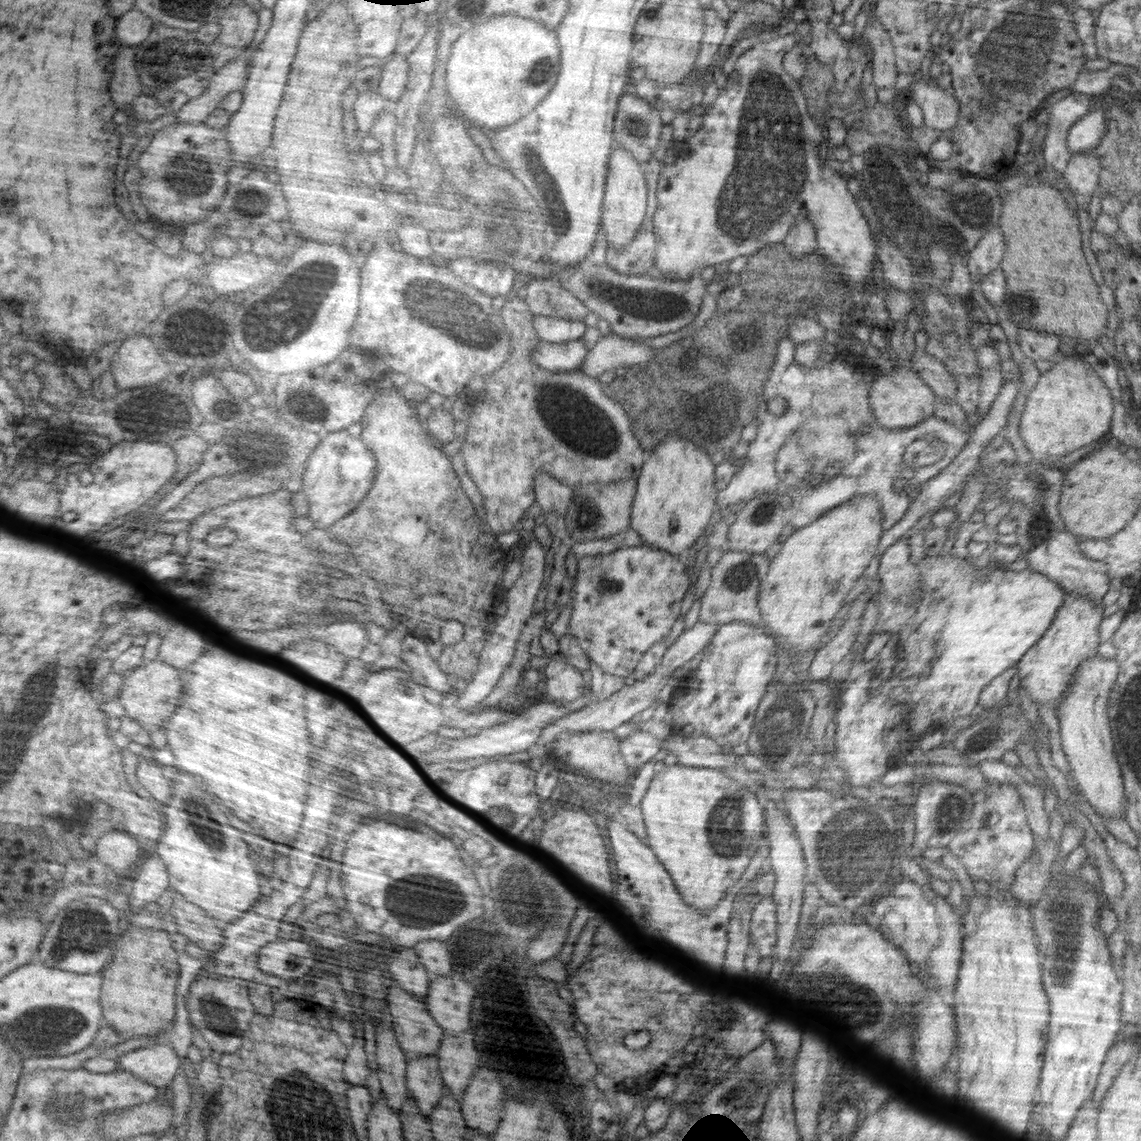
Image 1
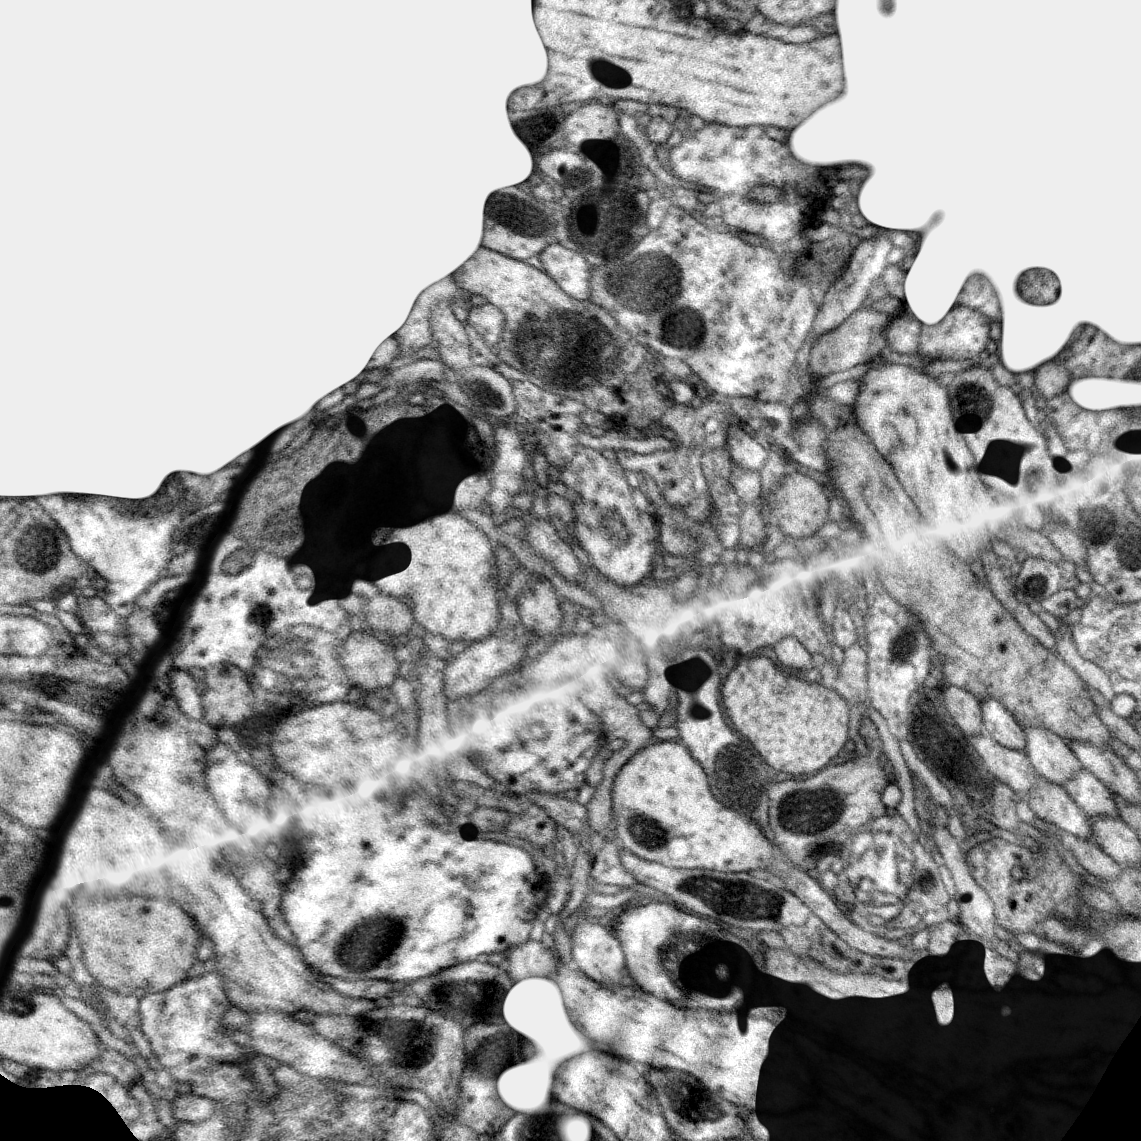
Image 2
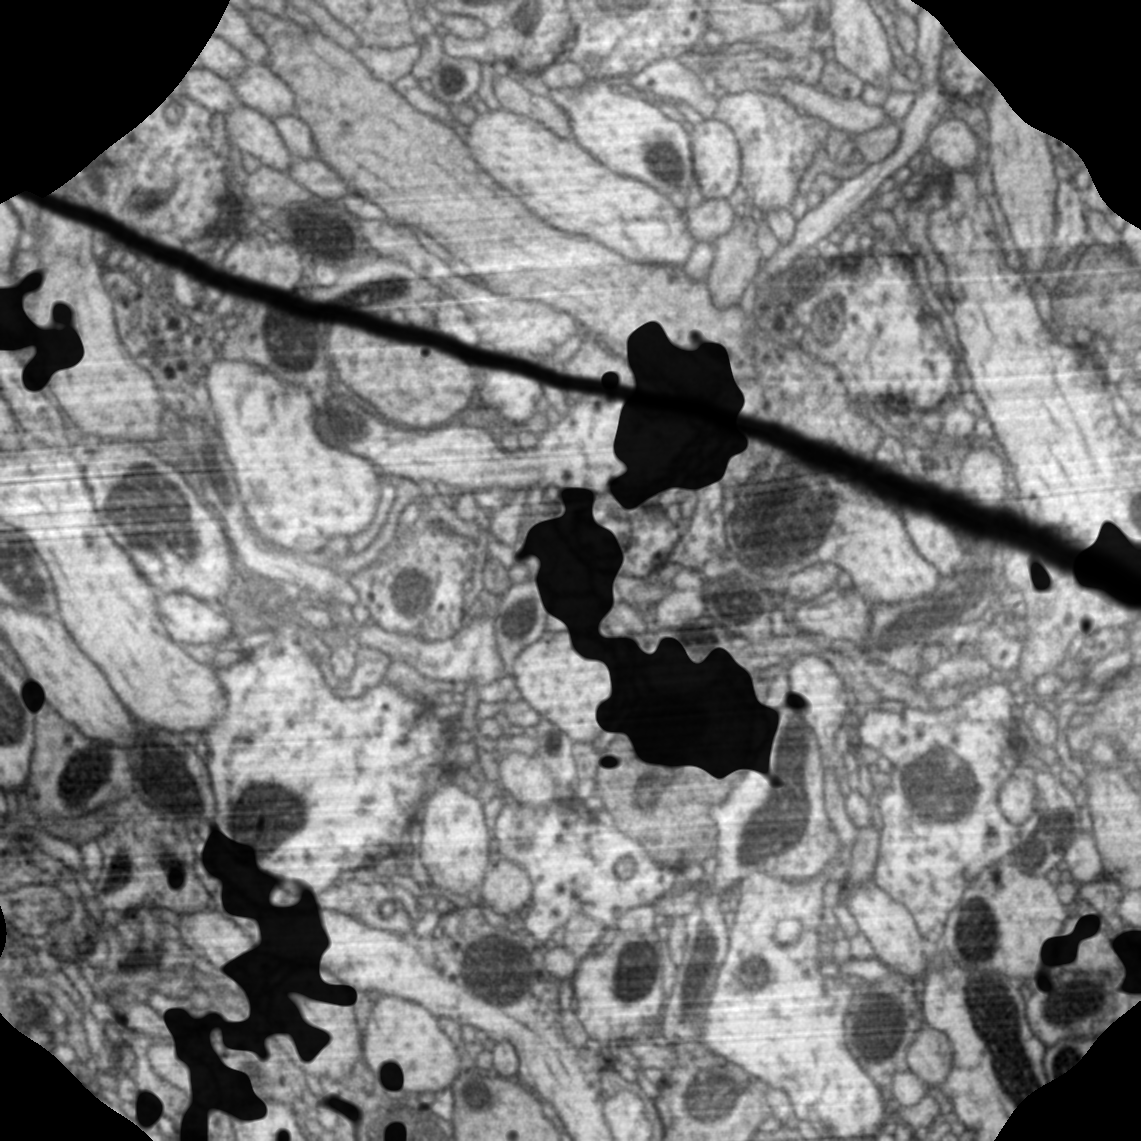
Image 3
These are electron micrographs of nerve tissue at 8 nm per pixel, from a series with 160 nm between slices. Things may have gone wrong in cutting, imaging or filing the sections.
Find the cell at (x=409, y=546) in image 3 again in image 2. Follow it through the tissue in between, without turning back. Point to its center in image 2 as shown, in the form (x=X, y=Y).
(x=554, y=728)

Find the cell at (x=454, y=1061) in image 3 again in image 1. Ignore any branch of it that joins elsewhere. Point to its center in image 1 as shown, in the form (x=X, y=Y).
(x=1071, y=407)

